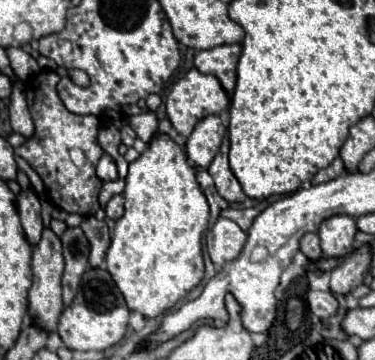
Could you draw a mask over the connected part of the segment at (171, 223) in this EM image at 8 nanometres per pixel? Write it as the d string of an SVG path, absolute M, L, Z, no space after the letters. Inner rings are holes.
M156 135L148 149L130 163L124 199L126 211L116 221L106 265L128 309L154 319L172 309L202 281L202 233L210 209L196 183L194 169L168 135Z

